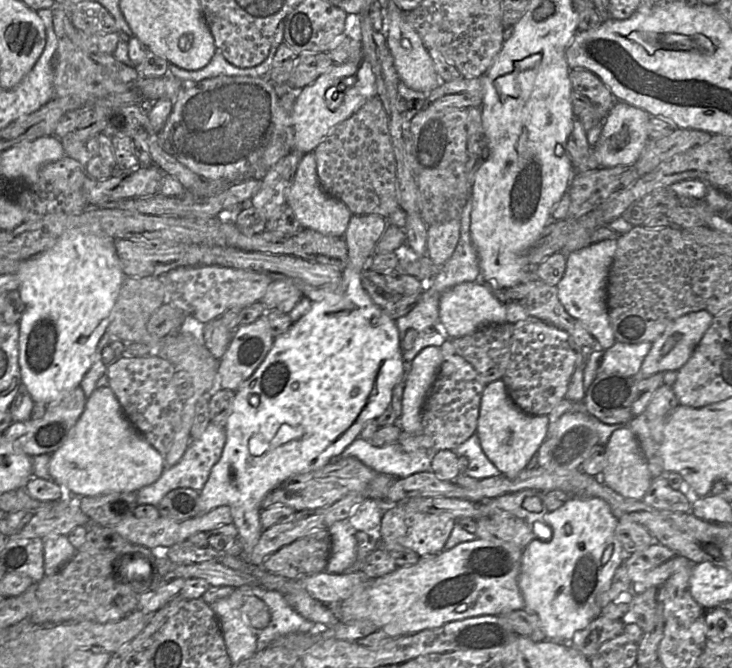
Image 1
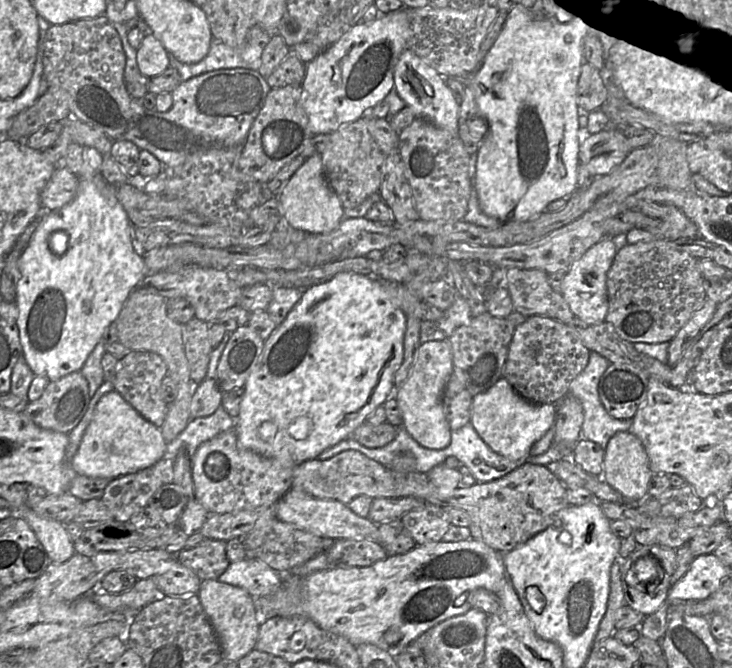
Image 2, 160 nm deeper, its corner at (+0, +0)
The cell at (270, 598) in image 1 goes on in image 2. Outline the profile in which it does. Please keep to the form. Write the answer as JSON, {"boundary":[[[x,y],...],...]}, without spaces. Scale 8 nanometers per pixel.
{"boundary":[[[246,557],[230,563],[217,580],[243,588],[252,597],[258,598],[276,592],[281,586],[282,574],[257,558]]]}

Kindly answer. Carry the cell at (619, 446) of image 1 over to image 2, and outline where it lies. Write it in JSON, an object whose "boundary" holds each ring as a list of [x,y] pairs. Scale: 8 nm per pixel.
{"boundary":[[[619,432],[609,440],[602,479],[626,501],[636,502],[648,494],[652,475],[646,450],[633,433]]]}

